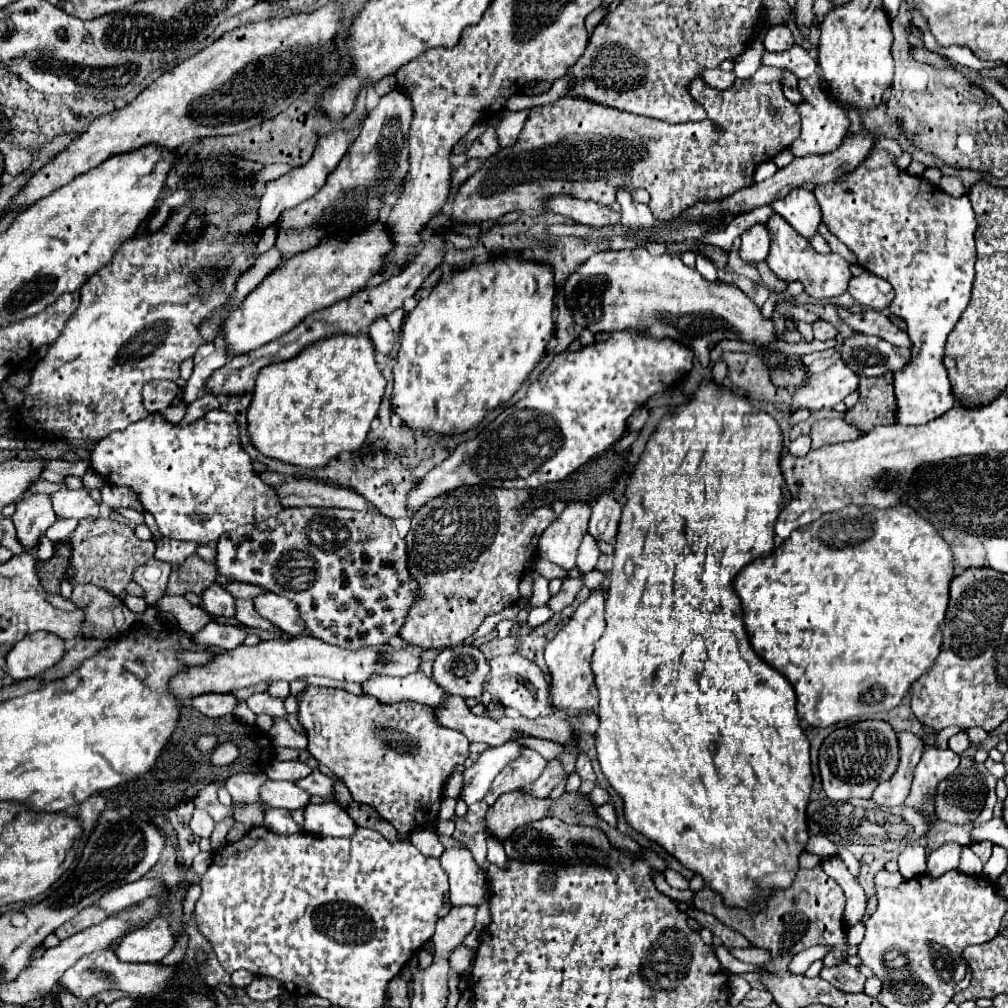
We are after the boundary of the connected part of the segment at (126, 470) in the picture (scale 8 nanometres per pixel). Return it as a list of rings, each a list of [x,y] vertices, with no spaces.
[[[208,411],[202,419],[188,425],[178,425],[160,413],[152,413],[146,419],[100,439],[94,445],[90,463],[92,469],[106,479],[106,483],[132,489],[142,507],[154,515],[160,533],[168,539],[210,545],[218,543],[226,531],[234,531],[248,523],[262,523],[282,511],[276,489],[258,477],[250,455],[242,447],[238,421],[226,411]]]

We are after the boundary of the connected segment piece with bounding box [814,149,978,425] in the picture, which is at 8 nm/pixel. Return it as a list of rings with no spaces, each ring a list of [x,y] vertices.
[[[886,149],[868,155],[868,159],[862,161],[862,167],[856,167],[844,181],[816,185],[814,195],[820,203],[822,223],[828,227],[828,231],[856,255],[858,263],[866,271],[886,279],[896,291],[896,297],[890,303],[888,311],[906,321],[908,335],[914,345],[910,365],[902,373],[894,375],[898,423],[924,425],[944,415],[956,405],[956,397],[952,393],[952,385],[942,363],[944,343],[948,333],[954,329],[956,321],[968,307],[976,263],[974,233],[978,229],[978,221],[968,201],[968,195],[952,197],[934,187],[928,179],[916,177],[906,169],[900,169],[896,165],[896,155]]]

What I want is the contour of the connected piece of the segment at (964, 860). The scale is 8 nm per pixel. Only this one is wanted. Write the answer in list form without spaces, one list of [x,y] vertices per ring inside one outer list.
[[[962,847],[962,853],[960,853],[960,863],[958,863],[958,871],[966,873],[966,875],[980,875],[982,871],[982,861],[974,855],[974,851],[970,847]]]

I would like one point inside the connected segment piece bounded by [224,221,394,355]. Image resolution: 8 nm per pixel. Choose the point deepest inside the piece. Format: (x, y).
(314, 279)

